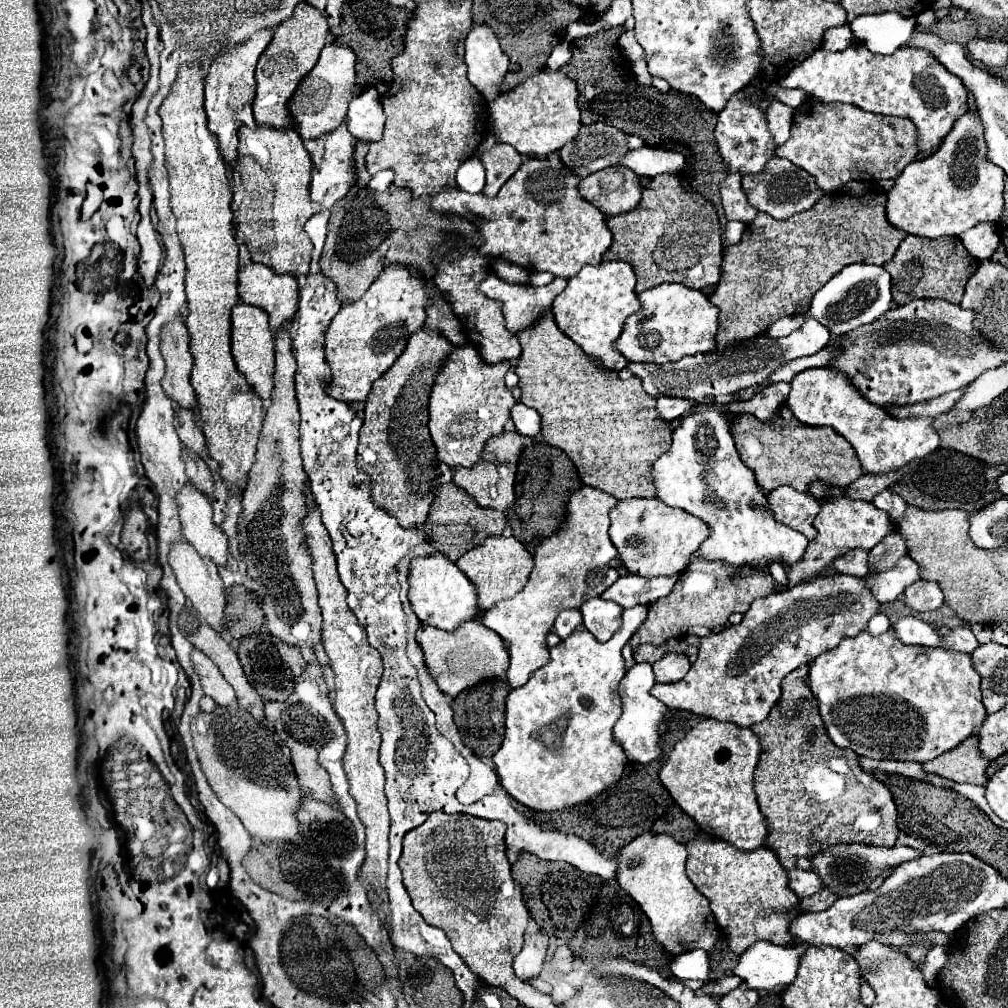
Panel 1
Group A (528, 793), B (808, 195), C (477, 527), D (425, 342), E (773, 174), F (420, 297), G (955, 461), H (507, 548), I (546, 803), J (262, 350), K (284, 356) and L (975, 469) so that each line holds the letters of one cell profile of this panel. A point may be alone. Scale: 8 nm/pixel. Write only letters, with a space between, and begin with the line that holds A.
A I
B E
C
D
F
G L
H
J
K

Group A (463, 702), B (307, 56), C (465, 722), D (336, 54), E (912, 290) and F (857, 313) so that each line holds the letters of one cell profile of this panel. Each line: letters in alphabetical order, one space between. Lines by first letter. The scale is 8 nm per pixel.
A C
B
D
E
F

